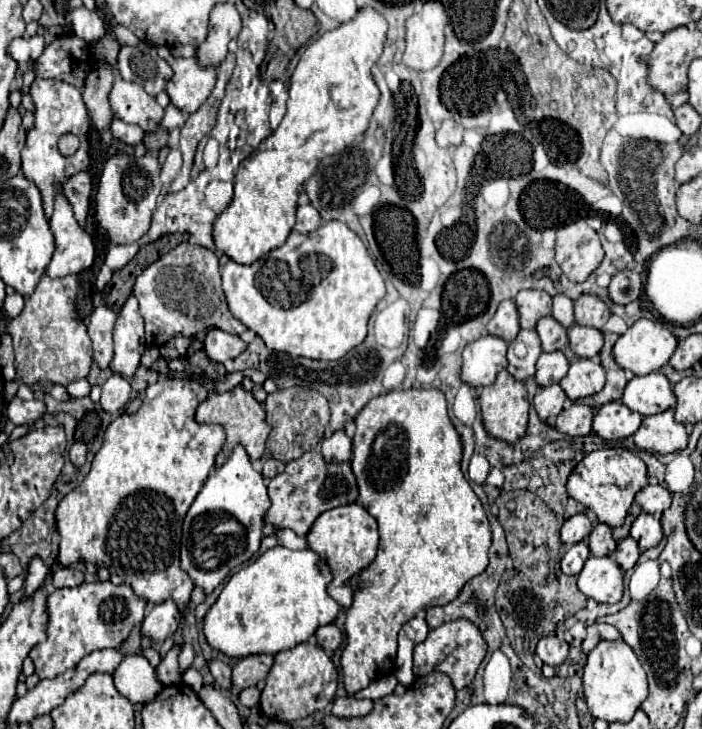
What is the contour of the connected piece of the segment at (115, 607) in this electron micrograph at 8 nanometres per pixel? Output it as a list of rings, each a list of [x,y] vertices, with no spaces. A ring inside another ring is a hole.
[[[111,581],[81,583],[79,587],[55,589],[49,599],[49,625],[47,641],[35,645],[29,657],[35,663],[35,673],[41,679],[53,679],[71,667],[77,667],[79,659],[97,649],[117,649],[129,637],[133,627],[139,627],[145,617],[145,601],[139,599],[129,585],[113,585]]]

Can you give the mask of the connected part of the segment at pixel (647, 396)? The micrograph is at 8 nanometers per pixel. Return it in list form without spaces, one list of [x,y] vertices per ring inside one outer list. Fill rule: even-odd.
[[[659,371],[651,375],[635,375],[623,391],[623,405],[627,405],[631,411],[647,415],[657,415],[665,409],[675,407],[675,395],[673,387],[667,381],[667,377]]]

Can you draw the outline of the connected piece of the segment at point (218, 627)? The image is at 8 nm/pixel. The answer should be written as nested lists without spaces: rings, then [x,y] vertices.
[[[279,545],[265,551],[251,565],[231,575],[207,611],[203,633],[209,647],[241,659],[259,653],[275,655],[307,641],[319,625],[327,625],[337,617],[339,603],[325,591],[329,581],[329,565],[311,549],[293,551]]]

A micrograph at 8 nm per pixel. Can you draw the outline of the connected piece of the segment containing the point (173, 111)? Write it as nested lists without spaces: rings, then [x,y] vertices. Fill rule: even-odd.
[[[169,105],[169,107],[165,109],[165,117],[163,117],[161,125],[163,125],[167,131],[173,131],[173,129],[181,129],[183,123],[185,123],[183,113],[181,113],[175,105]]]

